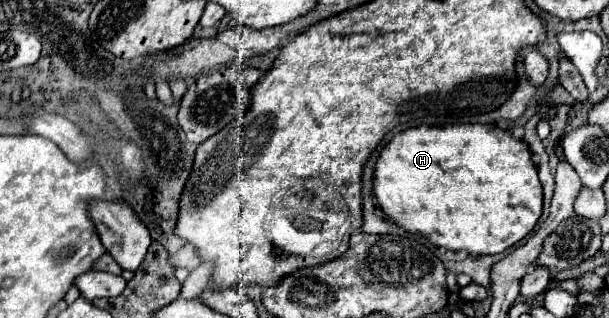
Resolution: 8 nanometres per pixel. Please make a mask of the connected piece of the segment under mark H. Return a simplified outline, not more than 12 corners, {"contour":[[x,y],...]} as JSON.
{"contour":[[414,127],[374,165],[386,219],[496,255],[542,215],[528,145]]}

